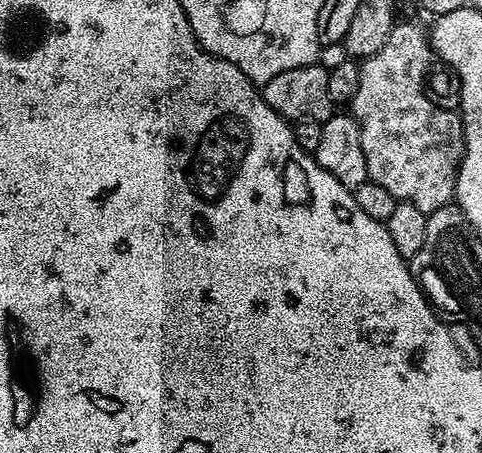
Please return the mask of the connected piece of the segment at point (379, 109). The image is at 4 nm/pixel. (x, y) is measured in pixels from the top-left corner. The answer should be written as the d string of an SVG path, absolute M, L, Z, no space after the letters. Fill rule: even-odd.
M397 21L390 34L386 37L386 42L379 48L378 52L363 59L359 63L360 79L358 80L357 94L350 101L350 113L355 118L356 123L360 126L362 132L362 152L366 152L366 172L368 173L368 181L374 184L382 184L382 188L386 188L397 202L409 202L414 204L414 208L422 208L422 212L426 215L432 214L438 208L449 205L453 201L456 192L456 181L458 180L458 172L460 171L460 162L464 158L464 119L455 110L447 110L440 107L436 101L433 101L426 89L426 79L429 77L430 71L433 69L434 51L430 41L430 34L427 29L424 30L420 26L415 26L412 22Z

